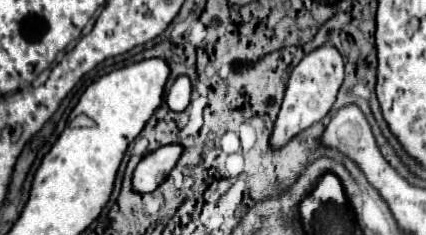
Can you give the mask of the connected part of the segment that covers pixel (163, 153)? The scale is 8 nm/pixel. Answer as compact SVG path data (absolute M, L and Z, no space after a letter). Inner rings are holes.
M167 144L167 146L157 148L151 154L145 154L145 158L135 168L133 190L141 192L141 194L153 192L165 180L165 176L171 174L171 170L179 162L183 150L185 148L181 144Z

